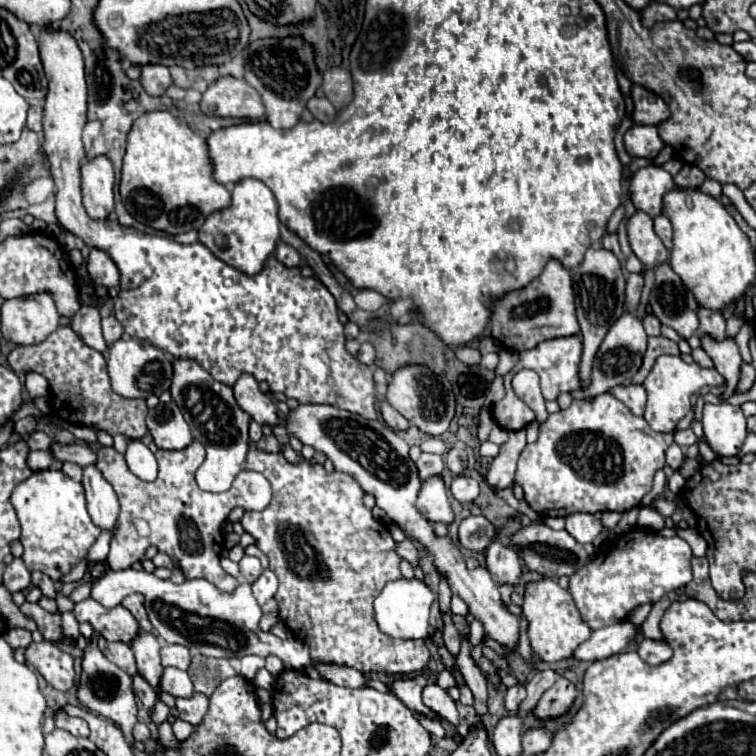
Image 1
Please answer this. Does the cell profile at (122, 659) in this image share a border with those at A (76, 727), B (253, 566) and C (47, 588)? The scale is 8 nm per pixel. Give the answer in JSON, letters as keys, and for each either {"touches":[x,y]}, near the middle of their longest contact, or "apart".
{"A":"apart","B":"apart","C":"apart"}

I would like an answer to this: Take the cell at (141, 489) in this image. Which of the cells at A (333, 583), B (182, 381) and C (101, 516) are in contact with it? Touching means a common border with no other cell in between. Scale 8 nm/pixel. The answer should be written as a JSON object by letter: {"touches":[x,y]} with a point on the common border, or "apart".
{"A":{"touches":[270,489]},"B":{"touches":[201,464]},"C":{"touches":[115,494]}}

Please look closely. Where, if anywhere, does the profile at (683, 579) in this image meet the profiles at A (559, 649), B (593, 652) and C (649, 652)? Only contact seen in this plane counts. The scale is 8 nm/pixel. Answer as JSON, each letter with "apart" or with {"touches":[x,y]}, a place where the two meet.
{"A":{"touches":[578,610]},"B":{"touches":[610,624]},"C":"apart"}

